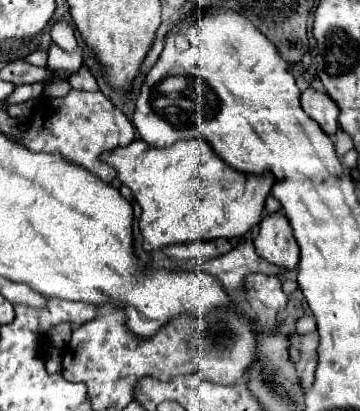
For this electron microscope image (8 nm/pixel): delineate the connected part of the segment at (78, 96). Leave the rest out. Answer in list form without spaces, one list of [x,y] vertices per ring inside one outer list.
[[[72,88],[64,98],[44,98],[40,104],[44,114],[34,114],[32,124],[22,132],[16,142],[28,150],[44,150],[50,154],[60,154],[72,164],[78,164],[98,176],[102,182],[110,184],[116,178],[116,170],[100,162],[98,156],[104,150],[114,150],[118,146],[128,146],[134,142],[134,128],[102,92],[86,92]]]

